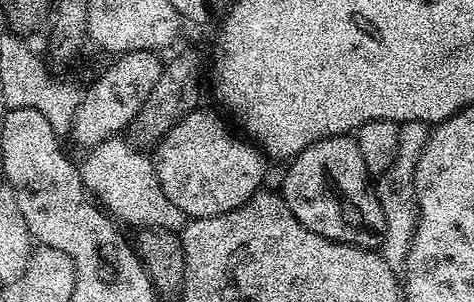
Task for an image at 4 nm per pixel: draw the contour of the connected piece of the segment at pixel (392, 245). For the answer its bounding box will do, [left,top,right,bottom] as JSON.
[376,120,428,270]

